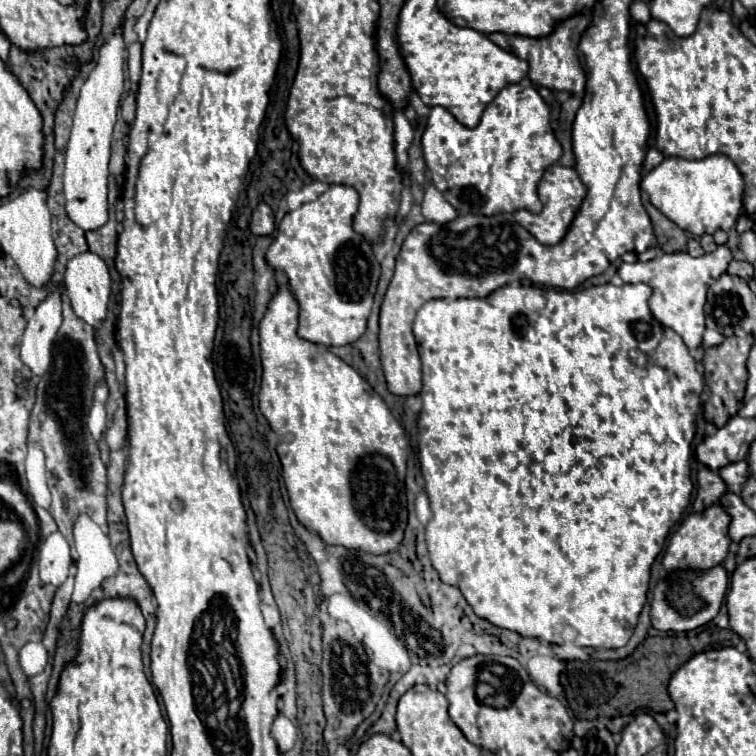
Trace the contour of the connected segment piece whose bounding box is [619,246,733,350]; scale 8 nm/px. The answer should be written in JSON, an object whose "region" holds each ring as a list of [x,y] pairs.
{"region":[[[719,246],[711,254],[703,254],[699,258],[689,256],[687,252],[681,254],[659,254],[655,260],[649,262],[635,262],[635,264],[621,264],[619,276],[623,282],[631,284],[649,284],[653,288],[653,296],[649,300],[649,308],[653,316],[663,324],[675,330],[689,350],[695,350],[703,344],[705,332],[705,294],[707,288],[725,274],[729,262],[733,260],[733,252],[729,246]]]}

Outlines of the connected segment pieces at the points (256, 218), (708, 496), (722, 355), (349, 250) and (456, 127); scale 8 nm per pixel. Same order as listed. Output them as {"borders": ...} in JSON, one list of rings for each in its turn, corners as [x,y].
{"borders":[[[[261,202],[253,216],[251,216],[251,222],[249,222],[249,230],[255,234],[255,236],[269,236],[273,230],[275,230],[275,216],[273,216],[273,210]]],[[[709,468],[699,470],[697,482],[699,482],[699,488],[697,488],[697,496],[693,502],[695,512],[703,512],[711,504],[717,504],[721,500],[721,496],[727,492],[727,484],[721,480],[721,476],[717,472],[713,472]]],[[[753,336],[725,338],[723,344],[707,348],[703,358],[707,386],[723,398],[723,404],[731,416],[743,404],[747,384],[747,356],[753,346]]],[[[329,186],[317,200],[287,212],[267,250],[275,270],[283,270],[299,302],[299,336],[323,346],[345,346],[363,336],[381,274],[373,242],[353,230],[353,206],[359,194],[351,186]]],[[[509,84],[485,108],[485,114],[475,128],[463,126],[441,106],[431,108],[427,128],[423,132],[423,152],[435,188],[459,214],[493,216],[499,212],[515,212],[519,208],[539,212],[541,202],[537,196],[537,184],[545,168],[559,160],[561,146],[551,132],[549,108],[539,96],[539,92],[535,88],[521,88],[519,84]]]]}

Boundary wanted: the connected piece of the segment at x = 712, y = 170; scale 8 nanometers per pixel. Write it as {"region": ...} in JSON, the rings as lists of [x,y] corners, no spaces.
{"region":[[[711,154],[701,160],[663,158],[657,168],[643,176],[641,188],[649,194],[655,208],[693,236],[713,234],[717,228],[731,230],[743,208],[743,176],[723,154]]]}

